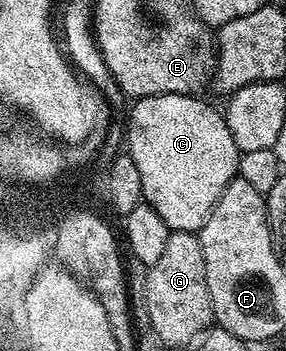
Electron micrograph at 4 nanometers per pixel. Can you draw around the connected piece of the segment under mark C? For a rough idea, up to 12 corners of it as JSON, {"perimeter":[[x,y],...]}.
{"perimeter":[[202,97],[129,108],[142,197],[171,231],[202,230],[239,149]]}

